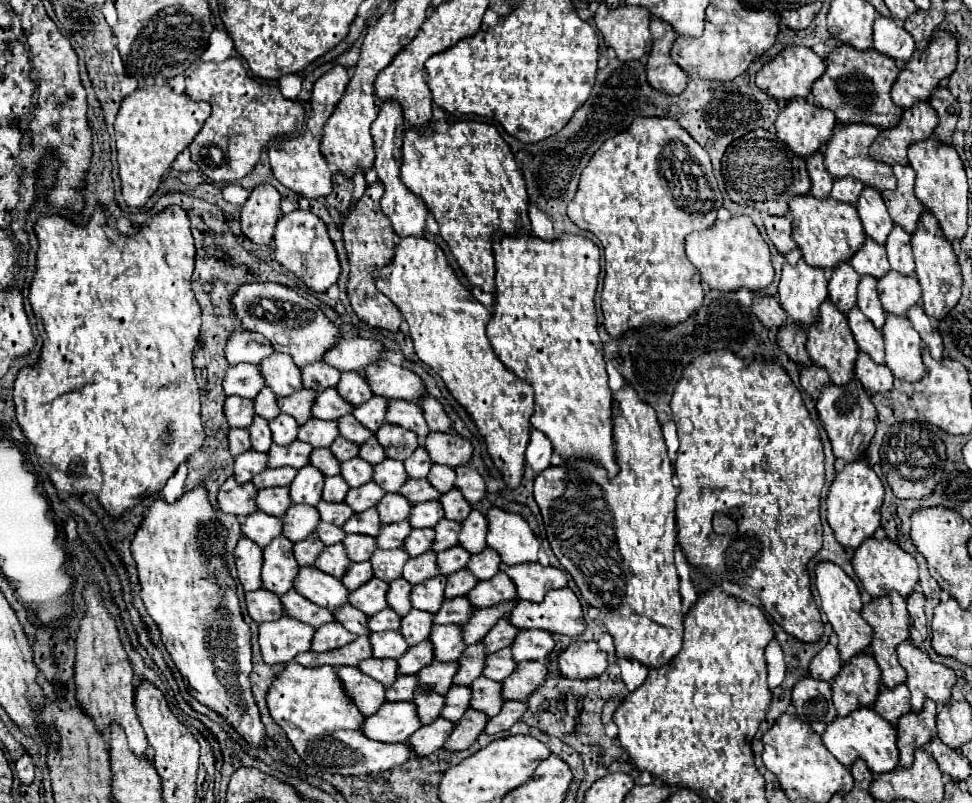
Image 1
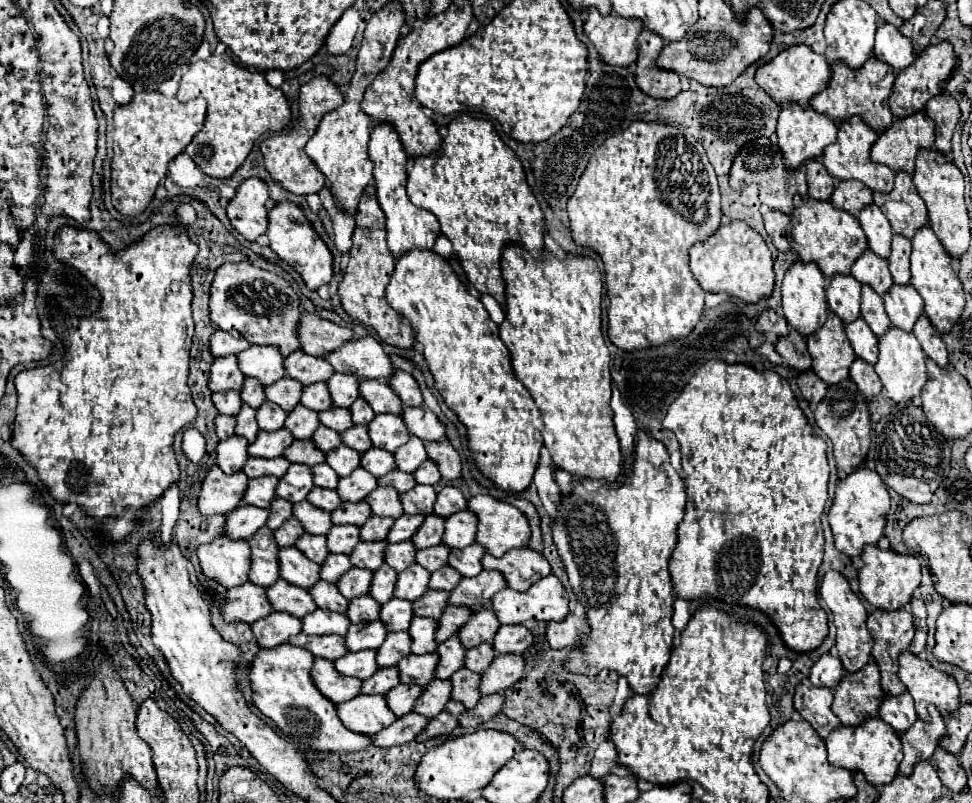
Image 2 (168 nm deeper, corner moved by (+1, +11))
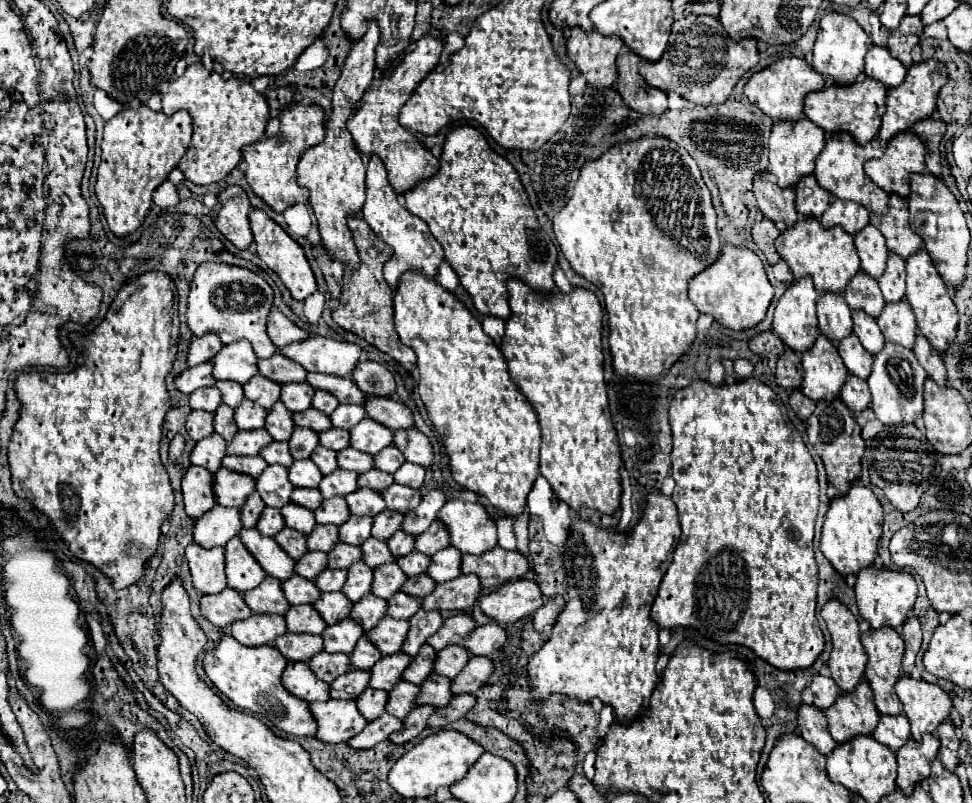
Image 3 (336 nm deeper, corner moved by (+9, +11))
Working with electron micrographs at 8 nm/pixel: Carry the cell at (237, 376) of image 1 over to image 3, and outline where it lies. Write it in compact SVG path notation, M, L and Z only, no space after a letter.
M204 362L200 366L188 368L184 370L178 378L176 378L176 386L178 390L182 390L184 394L192 394L198 388L208 388L216 384L216 378L212 376L212 362Z

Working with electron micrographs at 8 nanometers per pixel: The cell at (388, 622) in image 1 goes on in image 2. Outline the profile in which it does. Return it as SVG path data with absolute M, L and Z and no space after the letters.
M362 596L348 602L346 616L350 618L352 624L366 624L366 622L376 620L378 612L380 612L380 604L374 602L374 598L370 596Z

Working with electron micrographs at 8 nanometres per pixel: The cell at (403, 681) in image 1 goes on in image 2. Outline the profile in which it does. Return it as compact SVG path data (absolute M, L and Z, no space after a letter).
M378 668L374 678L362 682L362 694L386 694L390 688L400 684L398 668Z

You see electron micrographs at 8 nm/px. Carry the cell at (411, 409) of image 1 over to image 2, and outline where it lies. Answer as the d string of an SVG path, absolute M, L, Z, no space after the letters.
M360 380L358 392L360 392L360 398L364 398L376 414L382 414L382 412L400 414L402 412L400 398L392 392L390 386L386 386L380 380Z

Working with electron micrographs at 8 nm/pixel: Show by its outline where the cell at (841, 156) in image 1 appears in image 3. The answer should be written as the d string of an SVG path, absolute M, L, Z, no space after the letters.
M834 132L834 134L828 136L824 150L822 150L820 156L816 158L814 176L818 178L820 186L826 188L826 190L830 190L836 198L862 202L862 206L866 206L870 212L886 214L890 194L886 194L878 184L870 182L870 178L868 178L866 172L864 172L864 162L866 162L866 158L878 158L878 154L882 154L878 142L876 142L876 144L874 144L874 142L868 142L866 146L862 146L862 144L858 144L848 132Z

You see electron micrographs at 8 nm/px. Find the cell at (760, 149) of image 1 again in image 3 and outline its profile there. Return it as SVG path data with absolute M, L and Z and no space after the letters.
M768 172L756 174L754 196L762 214L772 222L784 222L786 226L792 226L798 220L798 212L794 208L794 190L776 186Z

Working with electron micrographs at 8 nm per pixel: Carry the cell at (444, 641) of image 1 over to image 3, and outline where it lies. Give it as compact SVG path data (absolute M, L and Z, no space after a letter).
M386 616L374 630L368 632L368 636L384 654L396 654L402 650L408 630L410 630L410 622L402 622Z

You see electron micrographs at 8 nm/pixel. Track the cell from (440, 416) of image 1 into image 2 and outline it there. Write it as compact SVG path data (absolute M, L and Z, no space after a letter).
M396 370L390 376L388 384L398 394L398 398L402 400L404 406L422 406L422 392L420 392L416 380L408 372Z

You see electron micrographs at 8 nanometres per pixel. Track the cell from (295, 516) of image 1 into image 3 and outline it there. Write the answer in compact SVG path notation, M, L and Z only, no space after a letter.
M258 492L250 494L246 506L242 508L242 524L244 524L244 528L254 528L256 522L260 520L260 514L262 514L264 508L266 508L266 504L262 502L260 494Z

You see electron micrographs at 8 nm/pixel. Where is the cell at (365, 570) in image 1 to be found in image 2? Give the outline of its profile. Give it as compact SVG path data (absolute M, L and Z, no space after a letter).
M330 554L326 558L326 562L322 562L320 566L320 578L326 582L336 582L346 570L350 570L350 556L346 554Z

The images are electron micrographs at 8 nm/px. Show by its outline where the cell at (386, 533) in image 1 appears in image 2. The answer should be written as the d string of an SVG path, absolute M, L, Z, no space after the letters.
M370 516L368 522L360 528L360 540L362 542L374 542L374 540L386 540L390 526L394 524L394 518L380 518Z

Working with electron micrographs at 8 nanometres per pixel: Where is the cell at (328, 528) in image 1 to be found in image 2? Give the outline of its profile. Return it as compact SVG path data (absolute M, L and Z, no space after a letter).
M306 500L294 504L294 516L300 520L308 534L328 534L328 530L332 528L330 514L326 510L318 510Z

